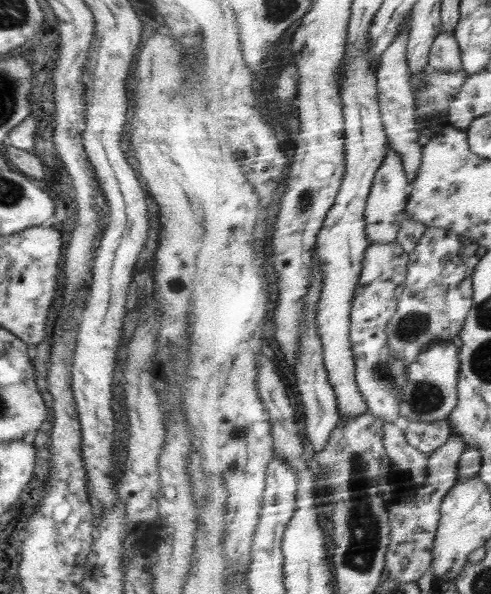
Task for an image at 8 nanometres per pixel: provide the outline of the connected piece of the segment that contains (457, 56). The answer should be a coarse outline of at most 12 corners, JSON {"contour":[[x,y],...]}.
{"contour":[[442,32],[432,47],[430,65],[437,70],[464,68],[460,41]]}

